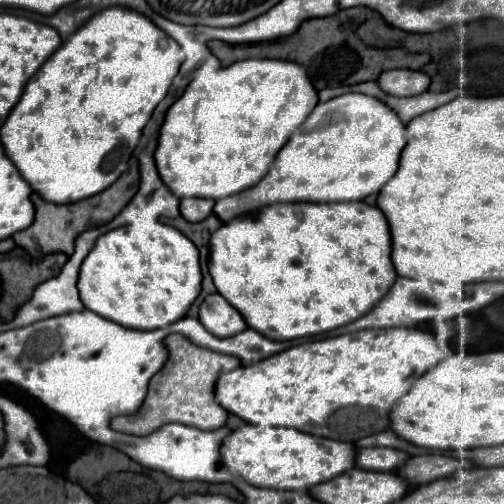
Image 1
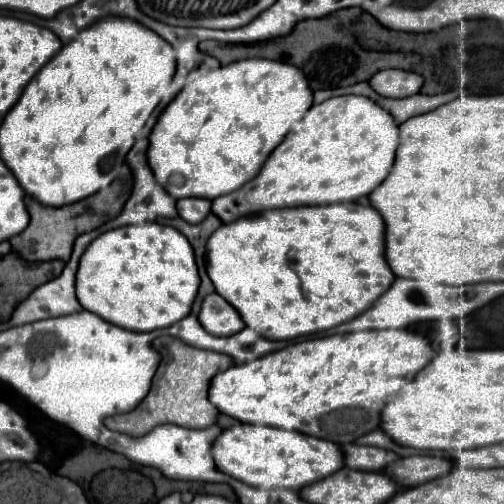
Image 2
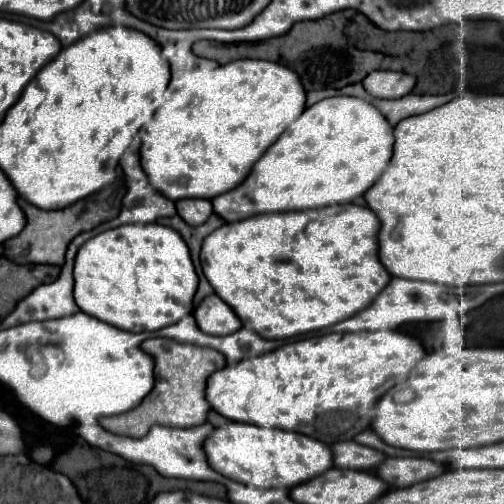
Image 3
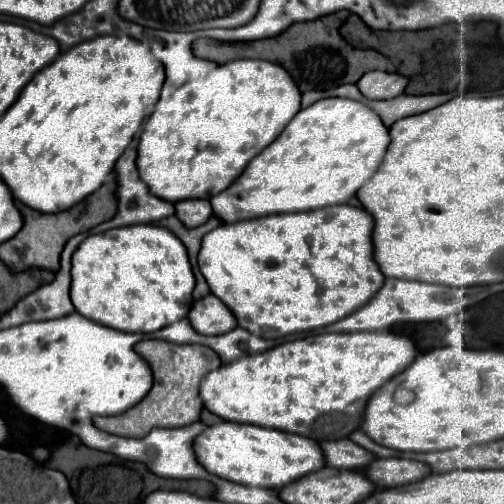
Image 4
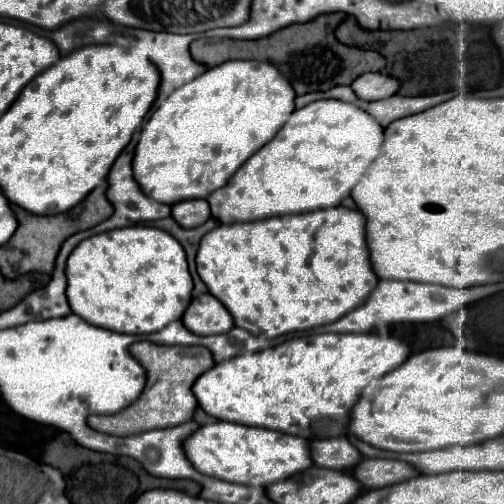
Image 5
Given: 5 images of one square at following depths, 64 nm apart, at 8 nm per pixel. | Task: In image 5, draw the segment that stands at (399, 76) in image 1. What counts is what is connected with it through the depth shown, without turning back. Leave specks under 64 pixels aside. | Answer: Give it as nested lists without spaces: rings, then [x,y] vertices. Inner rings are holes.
[[[368,72],[352,82],[352,90],[360,100],[382,100],[390,98],[400,90],[400,80],[380,72]]]

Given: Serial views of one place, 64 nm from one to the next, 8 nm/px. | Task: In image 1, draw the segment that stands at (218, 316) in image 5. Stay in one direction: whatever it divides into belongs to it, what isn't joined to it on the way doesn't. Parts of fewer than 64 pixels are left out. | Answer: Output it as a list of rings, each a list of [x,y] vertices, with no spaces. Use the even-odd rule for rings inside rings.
[[[220,294],[206,296],[200,306],[200,322],[204,324],[204,328],[208,328],[208,332],[220,338],[234,336],[248,328],[236,308],[232,308]]]

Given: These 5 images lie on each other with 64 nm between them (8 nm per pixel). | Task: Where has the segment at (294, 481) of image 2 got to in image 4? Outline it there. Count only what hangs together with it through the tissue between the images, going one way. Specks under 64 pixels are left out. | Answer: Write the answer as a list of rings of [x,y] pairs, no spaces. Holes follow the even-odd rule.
[[[220,422],[206,428],[206,432],[196,438],[194,448],[202,460],[200,464],[208,472],[230,482],[260,488],[282,488],[306,474],[318,472],[326,464],[320,444],[306,436],[238,422]]]

